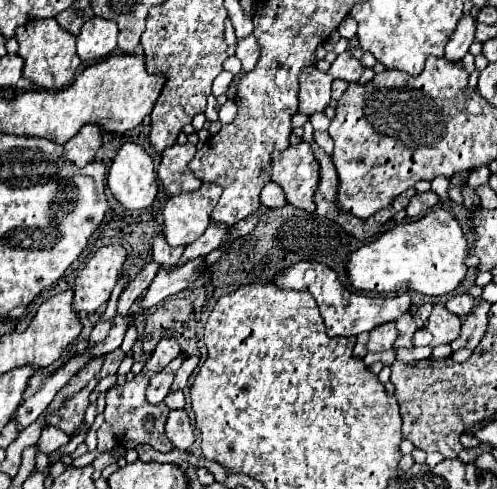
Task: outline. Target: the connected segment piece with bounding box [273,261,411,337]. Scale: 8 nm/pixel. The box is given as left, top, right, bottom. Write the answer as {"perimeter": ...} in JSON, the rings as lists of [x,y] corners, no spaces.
{"perimeter":[[[301,261],[285,271],[279,271],[279,275],[273,279],[273,283],[281,289],[285,287],[285,289],[309,291],[321,309],[321,317],[327,325],[329,337],[339,337],[339,335],[349,337],[349,335],[359,335],[359,333],[371,331],[383,323],[397,321],[411,307],[411,295],[407,295],[407,293],[403,293],[401,297],[387,297],[387,299],[361,297],[359,293],[345,289],[341,285],[341,281],[337,279],[337,273],[333,273],[333,269],[319,265],[319,263],[309,263],[309,261]]]}

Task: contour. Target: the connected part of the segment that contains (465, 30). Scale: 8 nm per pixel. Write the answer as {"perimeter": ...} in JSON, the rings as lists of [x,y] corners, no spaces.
{"perimeter":[[[463,13],[463,17],[459,19],[447,47],[445,47],[445,57],[451,61],[461,61],[465,57],[465,53],[469,51],[469,45],[475,39],[475,17],[471,13]]]}

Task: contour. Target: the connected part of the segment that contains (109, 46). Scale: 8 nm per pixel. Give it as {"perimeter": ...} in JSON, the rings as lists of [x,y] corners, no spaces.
{"perimeter":[[[91,17],[77,35],[77,55],[81,61],[99,61],[117,47],[117,25],[111,19]]]}

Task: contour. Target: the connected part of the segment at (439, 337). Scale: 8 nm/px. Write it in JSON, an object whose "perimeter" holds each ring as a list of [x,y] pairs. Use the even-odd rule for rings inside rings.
{"perimeter":[[[435,305],[433,313],[429,315],[427,321],[427,331],[433,335],[431,339],[431,347],[437,345],[447,345],[451,341],[455,341],[459,337],[459,329],[461,329],[461,319],[455,317],[453,313],[449,313],[445,309],[445,305]]]}

